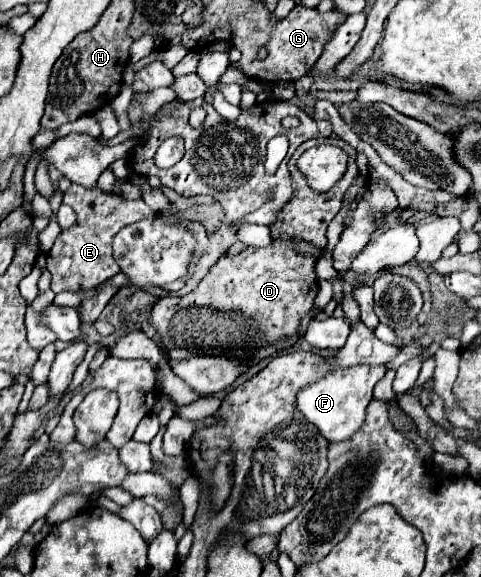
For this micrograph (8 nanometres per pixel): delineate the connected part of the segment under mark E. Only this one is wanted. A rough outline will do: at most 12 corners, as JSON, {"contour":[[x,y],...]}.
{"contour":[[70,184],[62,230],[46,262],[58,294],[88,292],[120,272],[112,238],[156,216],[126,200]]}

